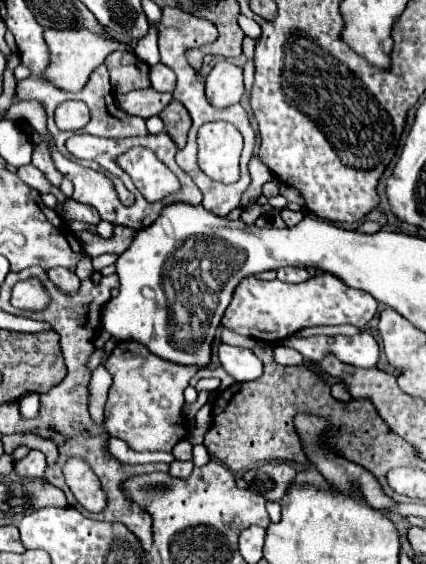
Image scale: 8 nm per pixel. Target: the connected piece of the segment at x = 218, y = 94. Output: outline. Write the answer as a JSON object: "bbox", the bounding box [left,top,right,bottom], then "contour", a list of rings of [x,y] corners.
{"bbox":[206,61,244,107],"contour":[[[228,61],[216,63],[206,79],[206,97],[214,107],[228,107],[244,95],[242,67]]]}

